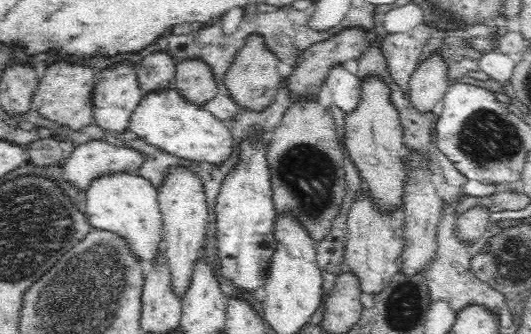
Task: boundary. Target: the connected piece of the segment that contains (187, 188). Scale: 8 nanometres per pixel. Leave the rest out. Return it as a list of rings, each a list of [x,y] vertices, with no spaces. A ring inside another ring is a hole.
[[[172,168],[157,188],[158,211],[162,219],[162,238],[153,264],[165,264],[170,275],[170,290],[174,296],[183,296],[190,287],[194,264],[202,255],[206,226],[210,224],[210,206],[206,203],[199,178],[189,170]]]

